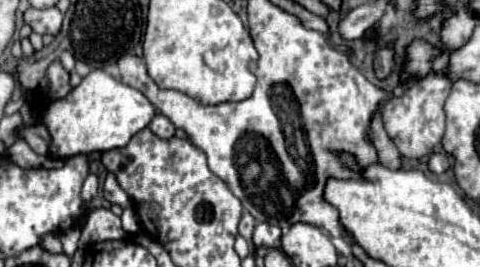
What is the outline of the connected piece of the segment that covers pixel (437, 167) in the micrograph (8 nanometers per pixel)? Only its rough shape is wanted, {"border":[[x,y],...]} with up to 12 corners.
{"border":[[435,153],[429,159],[429,169],[441,175],[451,163],[445,153]]}

